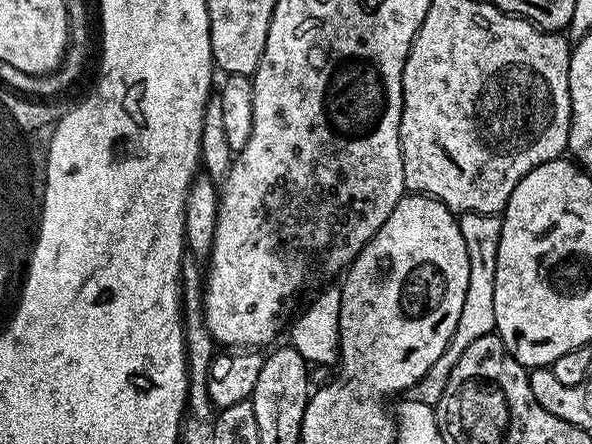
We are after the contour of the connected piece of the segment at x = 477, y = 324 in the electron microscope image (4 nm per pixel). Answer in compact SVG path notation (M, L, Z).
M462 213L457 217L459 232L463 235L463 243L467 245L467 263L469 274L467 275L467 295L463 299L463 311L459 311L459 323L455 327L455 335L447 343L443 355L419 379L419 383L408 390L408 400L418 401L436 406L440 401L447 385L447 379L451 375L451 367L459 361L459 355L475 343L475 339L483 339L483 335L494 332L495 323L495 259L499 249L499 235L501 234L501 217L496 213Z

